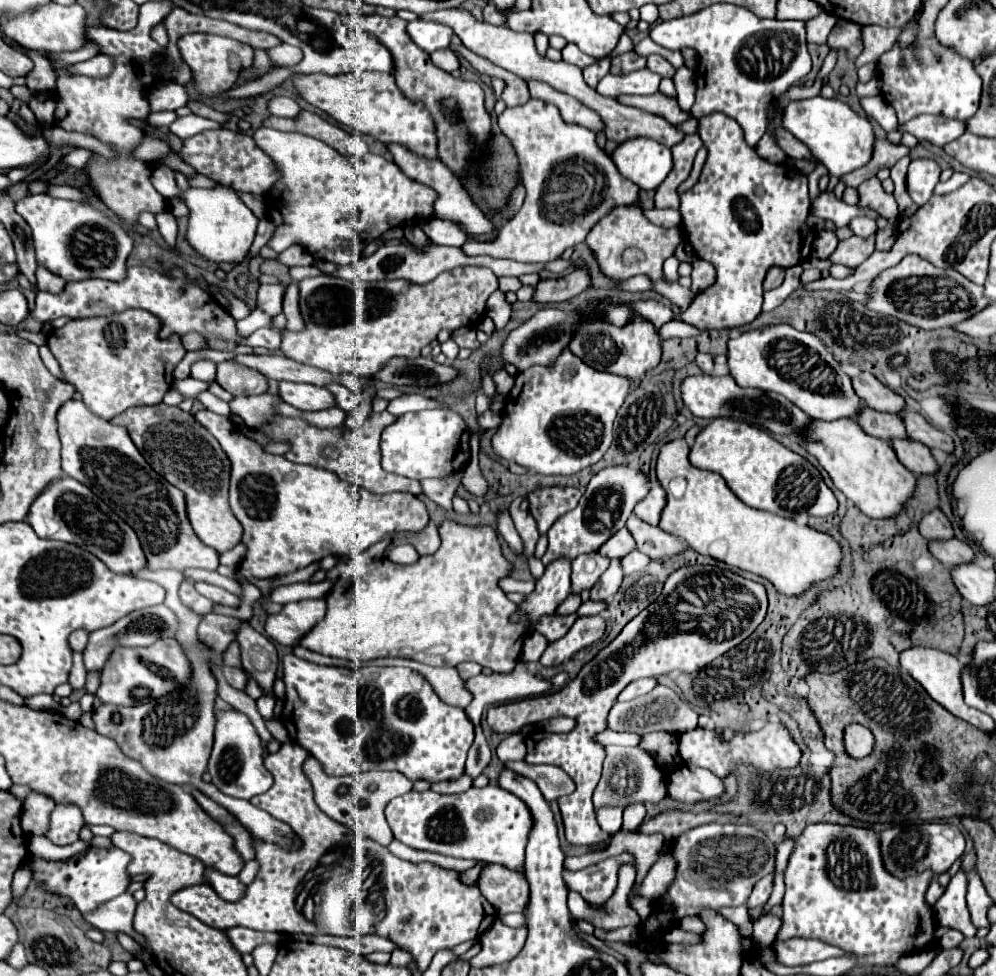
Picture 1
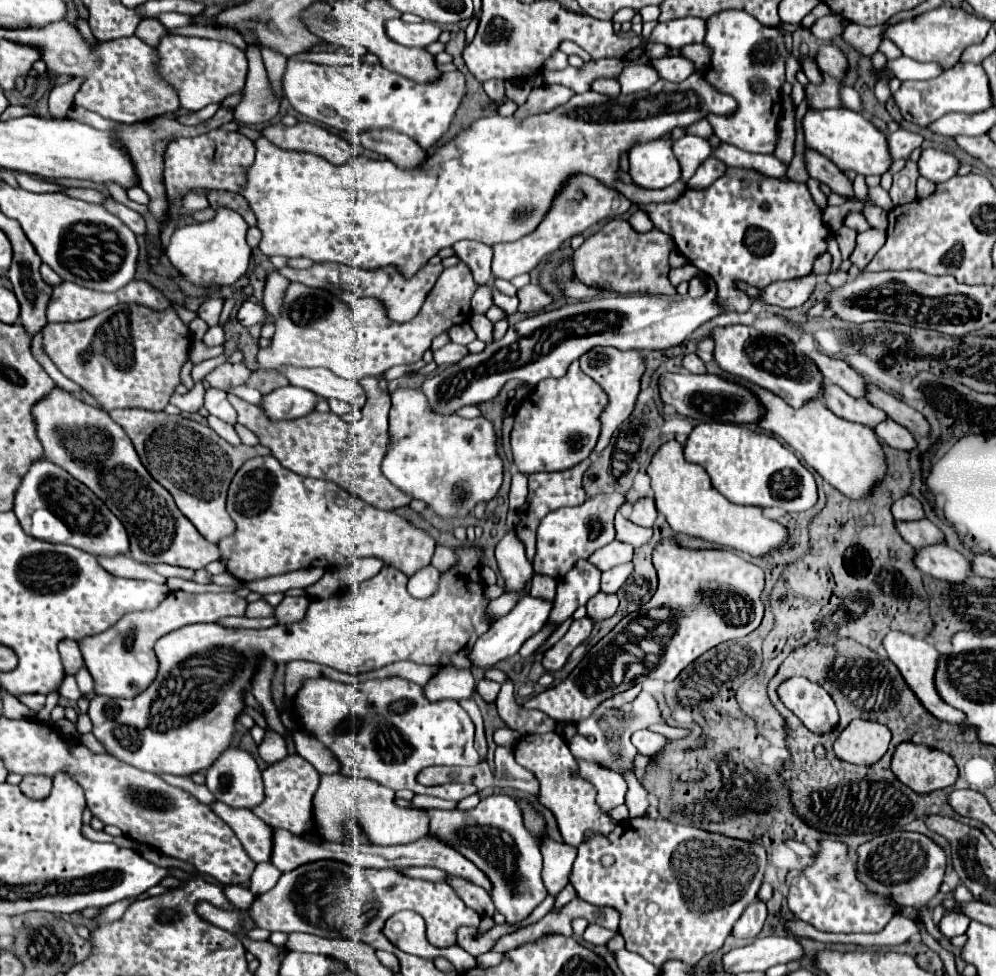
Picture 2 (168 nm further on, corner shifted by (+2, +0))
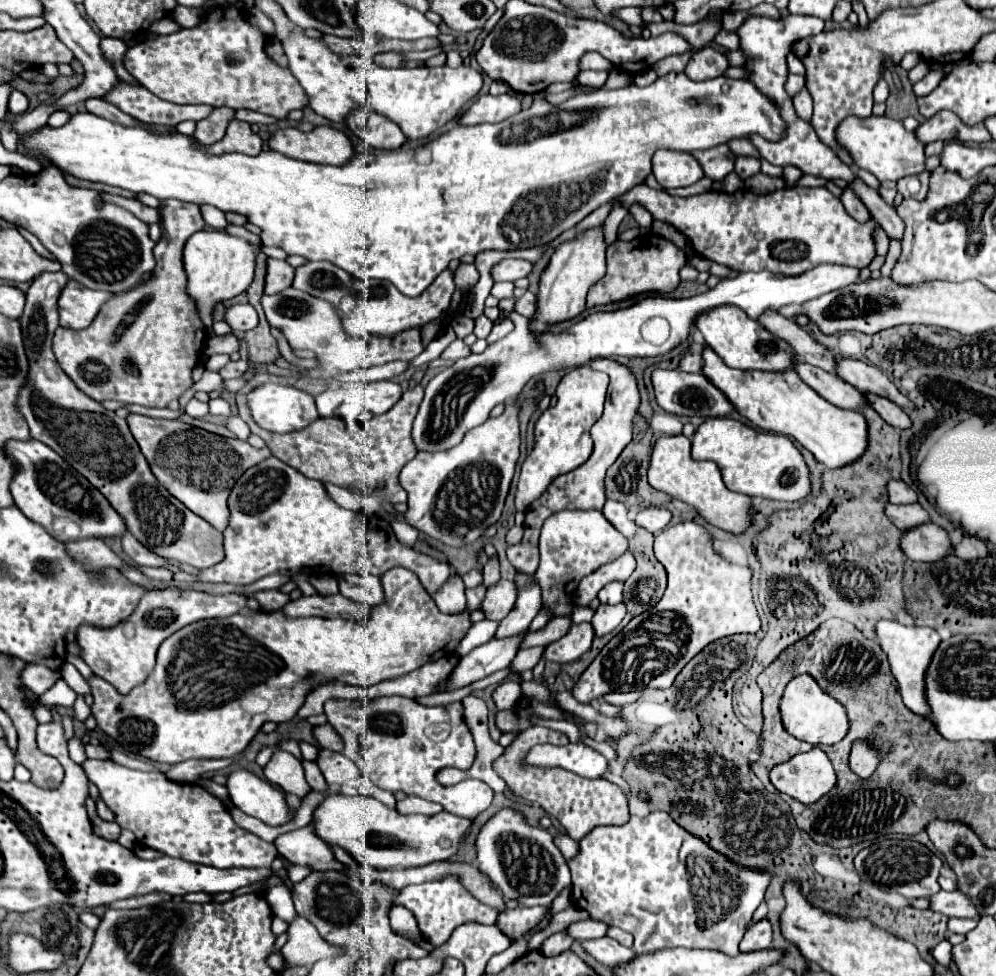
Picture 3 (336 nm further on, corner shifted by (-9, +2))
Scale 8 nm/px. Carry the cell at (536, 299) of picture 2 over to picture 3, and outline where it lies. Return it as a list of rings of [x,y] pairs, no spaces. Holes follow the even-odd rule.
[[[525,292],[517,302],[515,302],[515,312],[519,312],[521,316],[533,318],[537,314],[537,298],[533,292]]]

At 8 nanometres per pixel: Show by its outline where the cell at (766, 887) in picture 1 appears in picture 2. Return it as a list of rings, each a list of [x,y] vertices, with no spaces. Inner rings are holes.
[[[754,900],[746,912],[740,916],[740,920],[734,924],[734,930],[732,930],[732,936],[734,938],[740,938],[740,940],[752,940],[760,934],[762,926],[764,926],[764,920],[766,920],[766,904],[760,902],[760,900]]]

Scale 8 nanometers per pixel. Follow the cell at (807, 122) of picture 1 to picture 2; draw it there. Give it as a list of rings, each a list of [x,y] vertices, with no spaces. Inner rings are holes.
[[[830,108],[822,112],[808,110],[804,116],[804,136],[808,148],[820,152],[828,160],[832,160],[840,170],[854,170],[856,174],[886,174],[892,158],[890,148],[886,144],[886,132],[880,132],[870,120],[866,120],[860,112],[848,108]]]

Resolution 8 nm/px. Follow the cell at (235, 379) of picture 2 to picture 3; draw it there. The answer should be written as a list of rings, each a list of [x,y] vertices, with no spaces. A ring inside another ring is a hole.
[[[239,341],[242,349],[242,357],[241,360],[237,360],[237,362],[229,362],[225,368],[221,368],[219,370],[219,374],[221,374],[221,378],[223,380],[229,380],[229,378],[239,378],[239,376],[243,376],[245,372],[247,372],[247,345],[244,341]]]

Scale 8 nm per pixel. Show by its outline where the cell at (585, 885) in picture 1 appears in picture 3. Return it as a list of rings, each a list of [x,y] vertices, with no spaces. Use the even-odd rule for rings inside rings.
[[[636,798],[629,800],[630,818],[623,826],[597,826],[579,840],[579,856],[569,862],[573,890],[571,900],[587,910],[591,918],[617,926],[635,936],[637,954],[657,952],[661,948],[713,948],[737,956],[739,942],[751,924],[753,912],[763,902],[771,882],[767,868],[743,866],[717,852],[699,836],[681,828],[667,812],[651,812]]]

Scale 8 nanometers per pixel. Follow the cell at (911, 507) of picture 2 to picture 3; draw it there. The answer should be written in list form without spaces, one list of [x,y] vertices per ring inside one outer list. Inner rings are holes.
[[[891,480],[887,484],[887,490],[889,490],[891,504],[915,504],[917,502],[917,494],[903,480]]]

